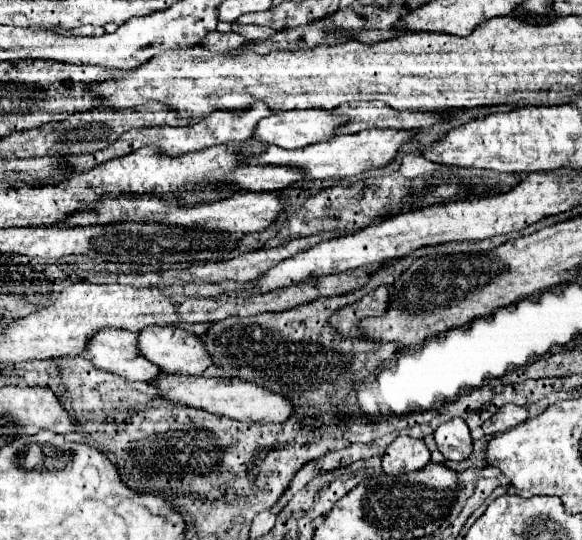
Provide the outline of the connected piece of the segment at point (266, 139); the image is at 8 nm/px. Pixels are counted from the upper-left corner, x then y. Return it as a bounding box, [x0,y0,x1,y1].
[252,109,344,149]

